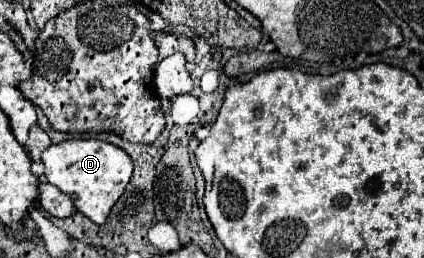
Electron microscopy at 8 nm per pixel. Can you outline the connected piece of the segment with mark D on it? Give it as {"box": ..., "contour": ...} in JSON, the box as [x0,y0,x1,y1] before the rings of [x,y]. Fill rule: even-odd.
{"box":[41,139,133,223],"contour":[[[75,139],[51,145],[43,151],[41,161],[45,165],[45,179],[71,195],[77,211],[95,223],[107,221],[111,207],[123,195],[133,173],[133,161],[123,149],[97,139]]]}

